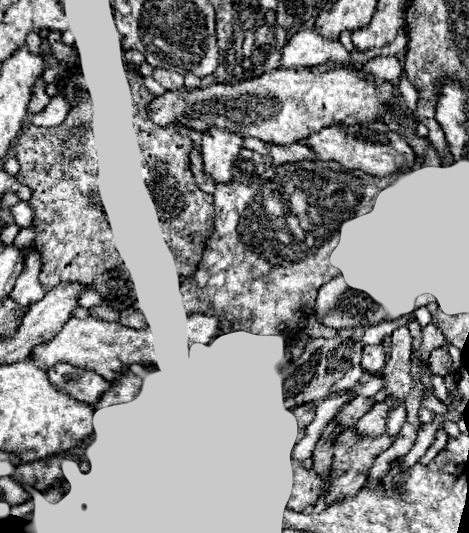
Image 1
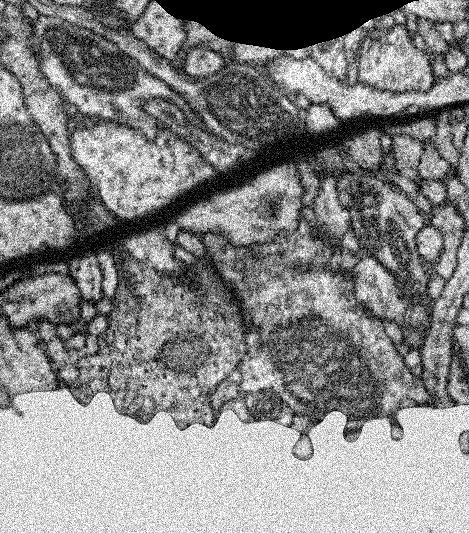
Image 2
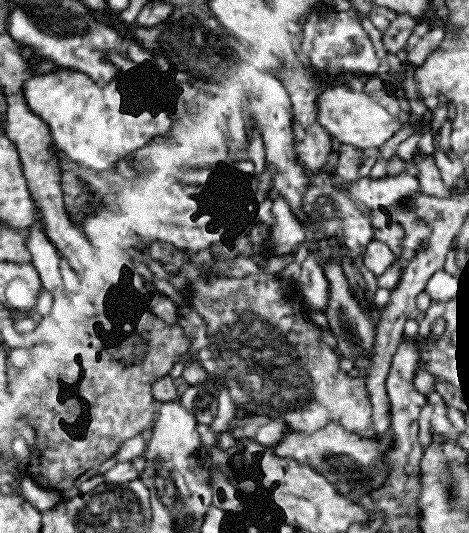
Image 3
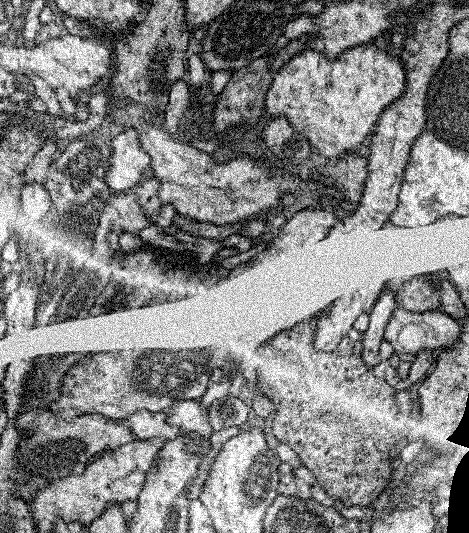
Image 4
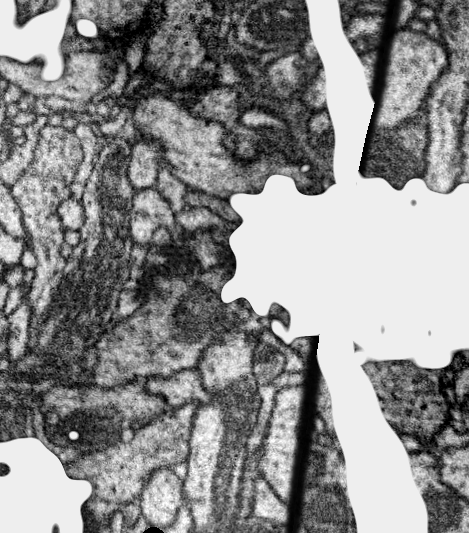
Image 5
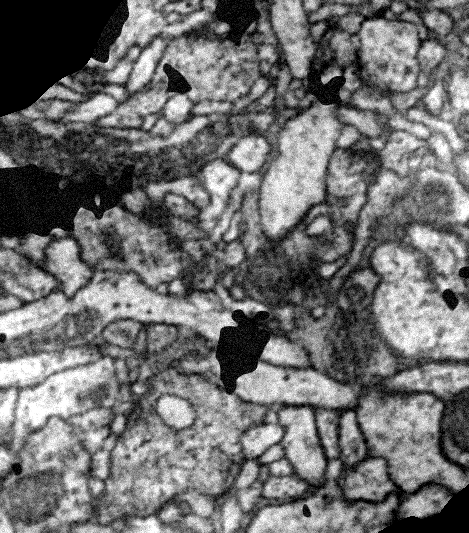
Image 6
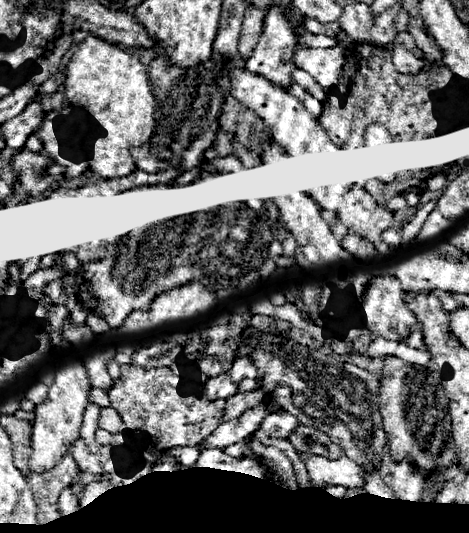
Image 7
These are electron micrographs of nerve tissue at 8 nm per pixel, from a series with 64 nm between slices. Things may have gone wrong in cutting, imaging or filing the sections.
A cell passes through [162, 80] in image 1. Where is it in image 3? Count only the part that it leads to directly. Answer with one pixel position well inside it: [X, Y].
[124, 472]

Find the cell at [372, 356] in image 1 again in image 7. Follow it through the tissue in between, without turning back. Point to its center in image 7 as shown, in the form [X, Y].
[222, 386]

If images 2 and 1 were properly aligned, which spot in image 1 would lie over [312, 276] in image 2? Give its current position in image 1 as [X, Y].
[272, 301]

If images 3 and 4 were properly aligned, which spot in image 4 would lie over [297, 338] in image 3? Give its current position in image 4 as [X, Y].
[130, 301]

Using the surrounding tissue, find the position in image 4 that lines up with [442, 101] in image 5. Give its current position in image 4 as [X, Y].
[387, 133]

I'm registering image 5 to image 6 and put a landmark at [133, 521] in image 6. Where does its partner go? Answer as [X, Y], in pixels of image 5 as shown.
[449, 428]

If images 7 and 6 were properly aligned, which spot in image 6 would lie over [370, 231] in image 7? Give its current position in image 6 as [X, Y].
[157, 350]

